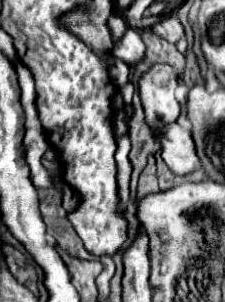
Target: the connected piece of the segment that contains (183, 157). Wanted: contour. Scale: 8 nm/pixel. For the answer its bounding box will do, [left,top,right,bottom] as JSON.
[158,124,198,176]

